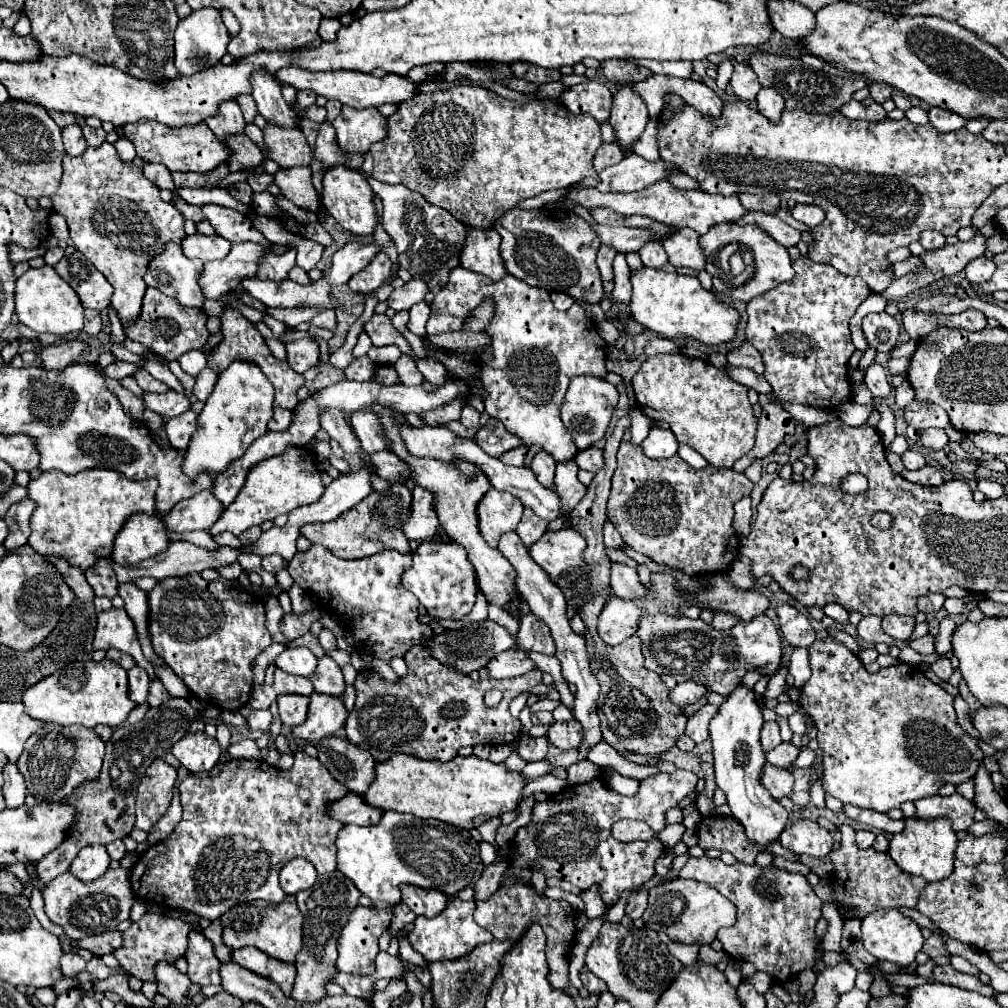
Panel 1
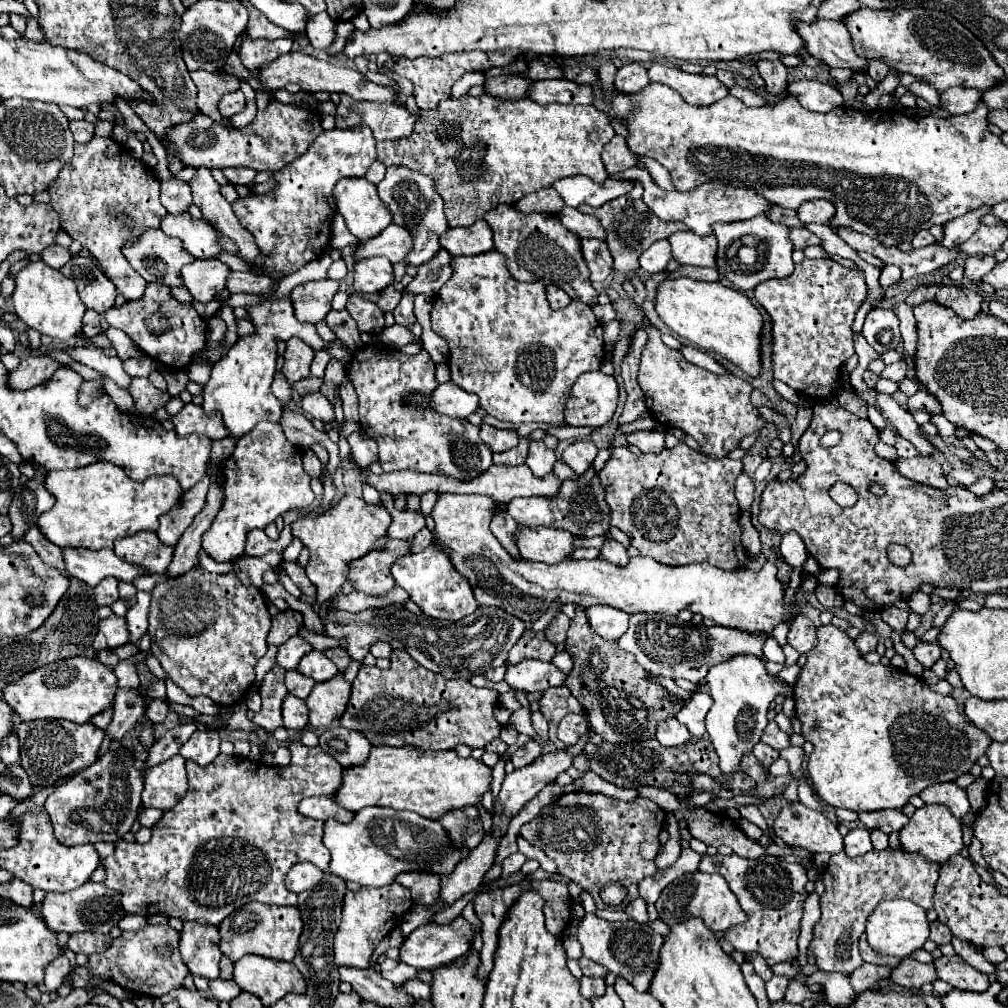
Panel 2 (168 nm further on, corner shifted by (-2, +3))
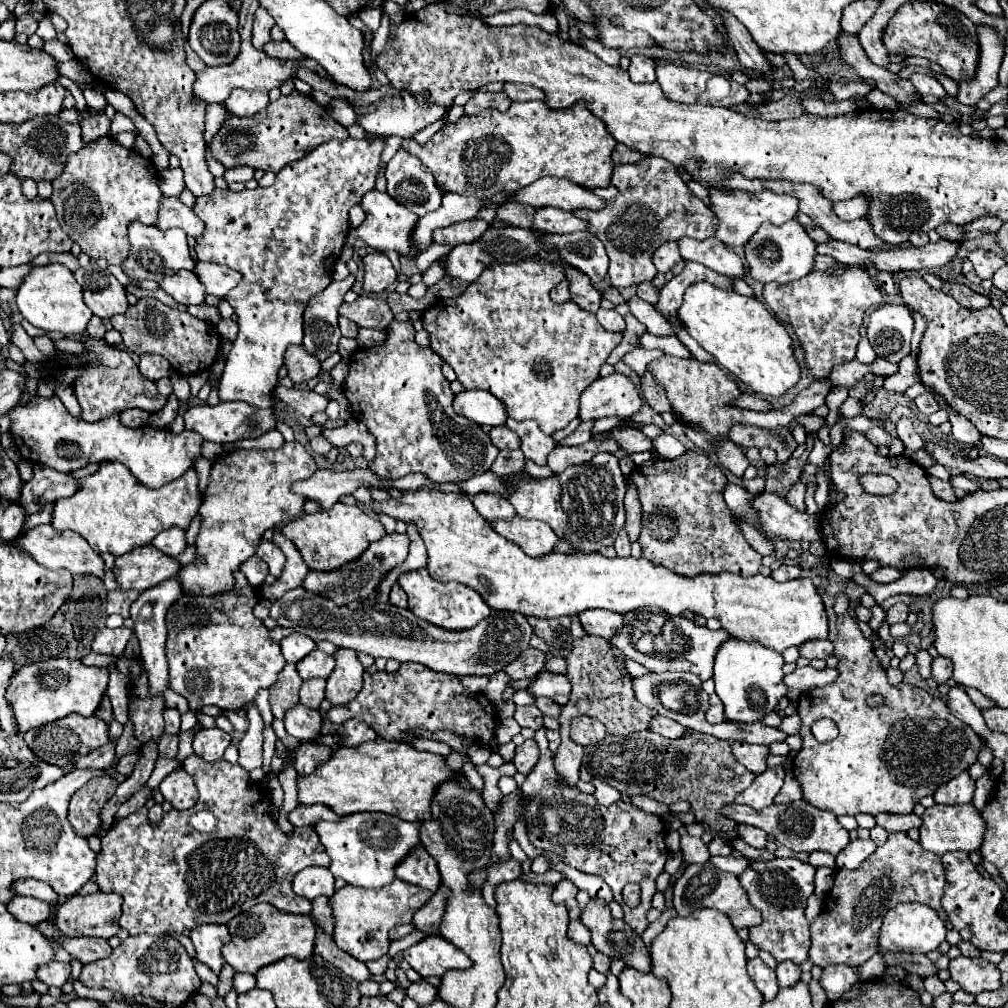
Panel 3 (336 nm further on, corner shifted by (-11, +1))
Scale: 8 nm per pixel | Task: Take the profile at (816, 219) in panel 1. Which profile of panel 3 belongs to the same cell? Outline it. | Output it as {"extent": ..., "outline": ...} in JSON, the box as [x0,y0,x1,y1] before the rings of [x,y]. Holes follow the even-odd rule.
{"extent":[835,196,869,220],"outline":[[[855,196],[851,200],[845,202],[837,202],[835,204],[835,214],[839,214],[839,218],[843,220],[855,220],[855,218],[865,218],[869,210],[869,198],[867,196]]]}

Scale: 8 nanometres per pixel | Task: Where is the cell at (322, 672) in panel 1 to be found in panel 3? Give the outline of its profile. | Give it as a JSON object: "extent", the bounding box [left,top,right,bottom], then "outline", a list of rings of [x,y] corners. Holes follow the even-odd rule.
{"extent":[297,650,335,680],"outline":[[[313,650],[311,654],[307,654],[307,658],[303,658],[297,664],[297,674],[303,680],[309,680],[309,678],[327,678],[333,668],[335,668],[333,656],[321,652],[321,650]]]}

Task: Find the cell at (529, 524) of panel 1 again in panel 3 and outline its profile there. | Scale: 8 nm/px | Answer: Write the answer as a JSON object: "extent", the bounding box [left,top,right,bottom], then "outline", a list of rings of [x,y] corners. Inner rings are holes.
{"extent":[505,452,625,554],"outline":[[[599,452],[589,462],[569,466],[565,472],[549,478],[533,478],[523,470],[513,472],[505,476],[505,488],[509,496],[507,500],[521,518],[533,518],[549,524],[561,540],[569,542],[575,552],[581,554],[593,554],[605,546],[611,546],[619,528],[625,524],[625,476],[619,470],[617,456],[609,452]],[[563,496],[569,496],[569,510],[561,504]]]}

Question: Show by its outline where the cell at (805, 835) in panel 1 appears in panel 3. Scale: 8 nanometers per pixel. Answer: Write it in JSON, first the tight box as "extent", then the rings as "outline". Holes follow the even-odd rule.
{"extent":[719,800,849,854],"outline":[[[795,800],[791,804],[781,804],[781,806],[773,804],[773,806],[767,806],[767,808],[759,810],[759,812],[743,806],[743,804],[729,802],[729,804],[723,804],[719,814],[733,820],[735,824],[749,824],[749,826],[765,830],[777,842],[791,848],[793,852],[811,854],[811,852],[821,850],[821,852],[829,852],[829,854],[839,854],[849,844],[849,832],[837,822],[837,816],[833,812],[829,812],[829,810],[815,808],[815,806],[807,804],[805,800]]]}

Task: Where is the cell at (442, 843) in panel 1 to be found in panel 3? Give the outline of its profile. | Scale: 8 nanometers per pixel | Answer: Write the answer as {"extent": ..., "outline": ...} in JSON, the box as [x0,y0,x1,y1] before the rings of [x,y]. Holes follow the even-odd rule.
{"extent":[315,812,419,888],"outline":[[[383,812],[347,814],[337,822],[317,822],[315,832],[331,858],[331,874],[361,888],[381,888],[393,882],[395,866],[419,844],[419,822],[405,822]]]}

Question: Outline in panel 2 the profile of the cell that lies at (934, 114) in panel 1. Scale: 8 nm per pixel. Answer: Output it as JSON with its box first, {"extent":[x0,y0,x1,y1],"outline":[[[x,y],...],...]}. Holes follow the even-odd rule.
{"extent":[940,88,982,114],"outline":[[[952,88],[940,94],[940,108],[948,114],[968,114],[974,112],[978,102],[982,100],[982,92],[968,90],[968,88]]]}

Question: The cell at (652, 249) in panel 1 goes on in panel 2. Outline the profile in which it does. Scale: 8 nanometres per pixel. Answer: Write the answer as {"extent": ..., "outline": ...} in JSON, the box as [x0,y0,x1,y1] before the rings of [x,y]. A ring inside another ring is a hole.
{"extent":[640,240,672,272],"outline":[[[658,240],[648,250],[642,252],[640,266],[648,272],[660,272],[666,268],[670,258],[672,258],[672,250],[670,250],[668,240]]]}

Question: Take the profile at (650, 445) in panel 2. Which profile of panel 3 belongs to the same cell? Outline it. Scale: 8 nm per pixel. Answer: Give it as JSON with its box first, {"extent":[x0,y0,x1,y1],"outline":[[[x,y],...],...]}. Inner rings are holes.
{"extent":[591,428,651,454],"outline":[[[613,428],[613,430],[609,430],[609,432],[593,434],[591,438],[593,438],[595,442],[603,442],[603,440],[613,438],[625,454],[651,450],[651,440],[649,440],[641,430],[637,430],[637,428]]]}

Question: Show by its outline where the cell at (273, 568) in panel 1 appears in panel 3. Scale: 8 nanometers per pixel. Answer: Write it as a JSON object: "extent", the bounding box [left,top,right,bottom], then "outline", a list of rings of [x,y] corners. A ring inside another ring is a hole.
{"extent":[239,556,269,588],"outline":[[[251,556],[249,560],[245,560],[245,562],[239,566],[239,570],[245,574],[247,582],[249,582],[253,588],[263,586],[265,576],[269,574],[267,564],[265,564],[265,562],[263,562],[259,556]]]}

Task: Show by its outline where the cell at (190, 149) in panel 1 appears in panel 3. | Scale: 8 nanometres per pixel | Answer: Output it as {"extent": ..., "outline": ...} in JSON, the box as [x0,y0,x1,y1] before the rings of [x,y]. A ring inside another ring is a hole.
{"extent":[211,90,349,174],"outline":[[[293,90],[289,96],[281,94],[275,102],[271,102],[265,110],[261,110],[255,116],[239,118],[229,112],[221,130],[211,142],[211,152],[225,168],[251,166],[263,172],[271,170],[277,174],[281,168],[303,158],[319,144],[345,138],[349,138],[347,128],[331,120],[329,112],[323,106],[319,106],[311,98],[311,94]]]}

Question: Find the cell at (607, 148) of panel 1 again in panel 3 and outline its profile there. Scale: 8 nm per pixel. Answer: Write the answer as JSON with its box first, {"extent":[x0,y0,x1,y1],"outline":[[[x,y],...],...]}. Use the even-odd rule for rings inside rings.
{"extent":[611,144,645,164],"outline":[[[617,144],[611,158],[613,158],[615,164],[637,164],[637,162],[641,162],[645,158],[645,154],[639,154],[637,150],[631,150],[629,146]]]}

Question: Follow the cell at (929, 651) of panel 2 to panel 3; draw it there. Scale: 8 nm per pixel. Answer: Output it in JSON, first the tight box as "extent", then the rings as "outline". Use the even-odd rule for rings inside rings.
{"extent":[933,656,953,684],"outline":[[[939,656],[939,658],[933,660],[933,680],[935,680],[937,684],[947,682],[947,680],[951,678],[951,674],[953,674],[951,662],[947,662],[943,656]]]}

